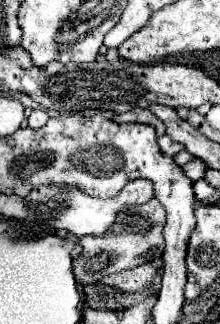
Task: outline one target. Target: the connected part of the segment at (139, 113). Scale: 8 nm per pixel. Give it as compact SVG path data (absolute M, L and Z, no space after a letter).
M135 108L127 114L121 114L121 116L115 116L115 122L145 122L145 124L151 124L155 128L155 134L157 136L163 136L165 134L165 126L163 122L147 108Z

